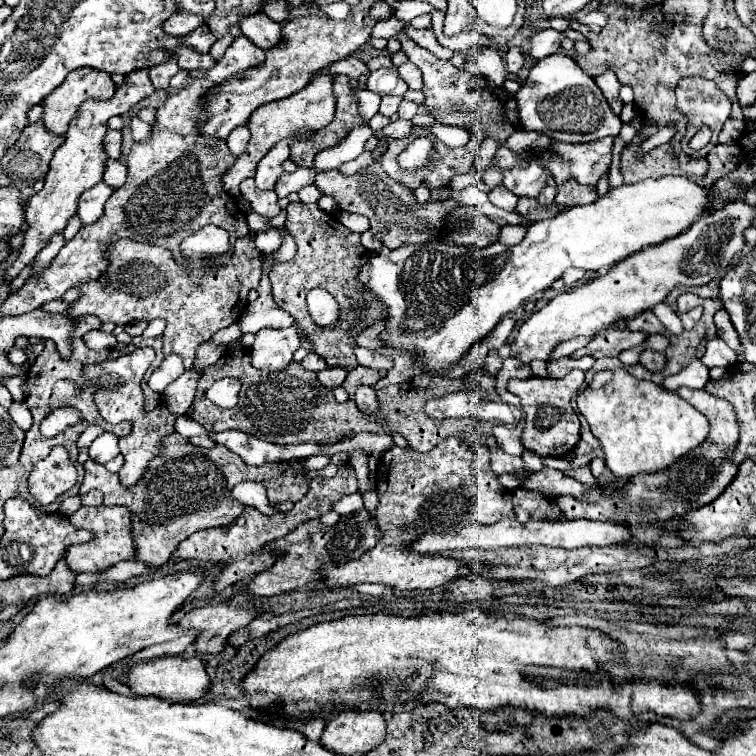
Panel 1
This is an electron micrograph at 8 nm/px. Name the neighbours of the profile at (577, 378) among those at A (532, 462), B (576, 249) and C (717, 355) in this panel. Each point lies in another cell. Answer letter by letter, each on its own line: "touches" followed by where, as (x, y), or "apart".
A: touches (535, 452)
B: apart
C: apart

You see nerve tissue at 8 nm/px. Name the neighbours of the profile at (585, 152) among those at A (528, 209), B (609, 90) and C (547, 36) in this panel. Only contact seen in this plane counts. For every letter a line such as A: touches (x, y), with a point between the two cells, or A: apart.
A: touches (528, 197)
B: apart
C: apart

